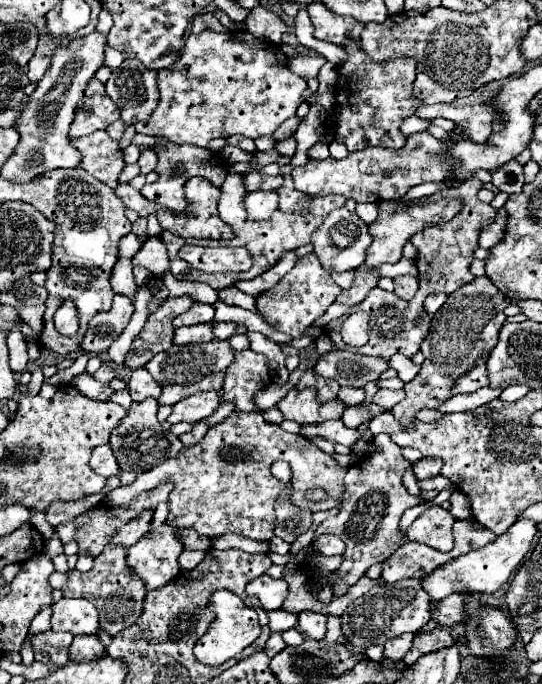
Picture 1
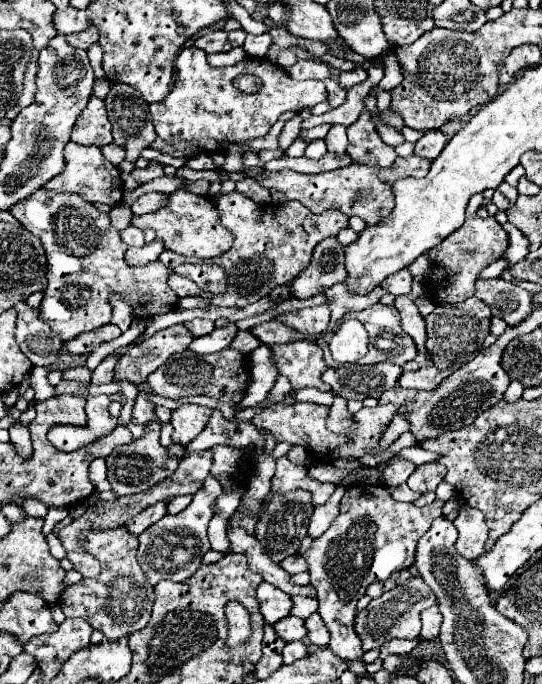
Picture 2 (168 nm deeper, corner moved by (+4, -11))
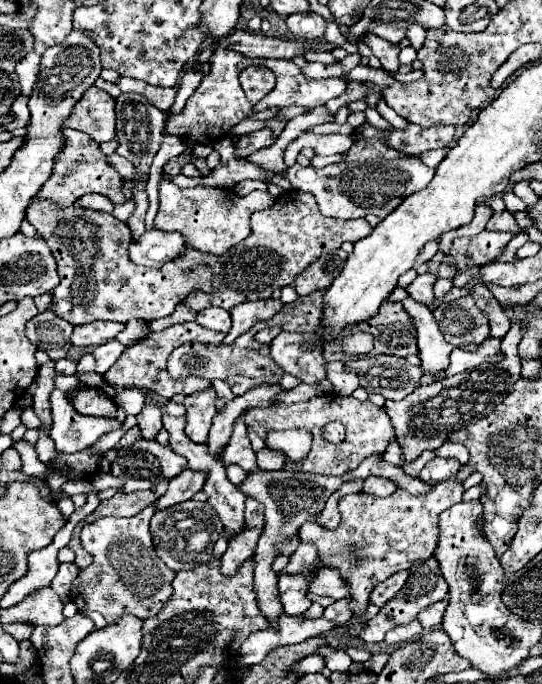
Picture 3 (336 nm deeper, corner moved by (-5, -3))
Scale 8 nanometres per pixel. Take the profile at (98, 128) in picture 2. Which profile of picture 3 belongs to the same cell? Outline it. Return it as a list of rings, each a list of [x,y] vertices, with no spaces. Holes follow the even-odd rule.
[[[91,86],[75,104],[73,112],[65,120],[65,126],[89,134],[97,142],[109,142],[115,138],[115,100]]]

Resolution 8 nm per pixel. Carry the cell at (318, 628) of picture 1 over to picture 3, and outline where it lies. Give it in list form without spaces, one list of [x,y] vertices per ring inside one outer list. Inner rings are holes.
[[[335,600],[335,604],[331,604],[329,608],[325,608],[325,618],[335,620],[335,622],[347,622],[353,616],[353,610],[349,608],[349,600]]]

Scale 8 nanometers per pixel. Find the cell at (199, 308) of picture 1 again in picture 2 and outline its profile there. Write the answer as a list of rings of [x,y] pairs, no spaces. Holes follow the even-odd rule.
[[[196,318],[196,320],[186,322],[186,328],[188,328],[188,332],[190,332],[194,338],[198,338],[198,336],[210,334],[210,332],[214,330],[214,322],[212,322],[212,320],[200,320],[200,318]]]

